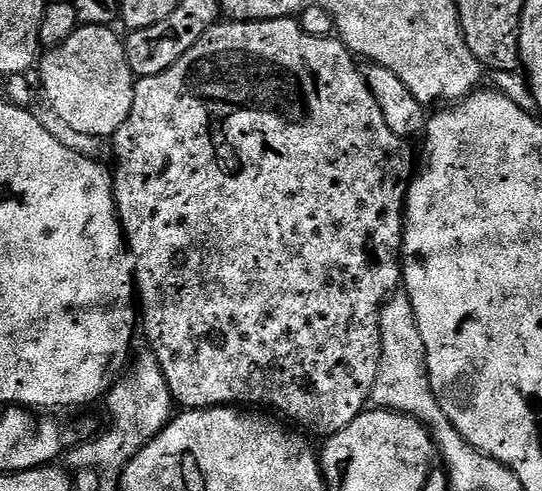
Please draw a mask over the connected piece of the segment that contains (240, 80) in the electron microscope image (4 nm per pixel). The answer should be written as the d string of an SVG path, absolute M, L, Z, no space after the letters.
M296 18L255 21L254 23L218 21L203 33L203 37L193 48L179 57L165 72L159 73L157 76L138 78L134 82L135 97L131 105L131 113L111 139L114 147L113 155L117 158L117 171L115 167L112 172L113 196L117 202L117 214L121 217L122 230L127 236L128 250L135 260L135 289L139 294L140 308L143 310L143 331L149 334L150 341L148 342L158 355L162 373L165 374L174 404L178 408L203 411L207 407L258 403L261 406L258 408L274 407L278 411L276 414L278 416L286 415L286 417L281 417L288 420L290 424L298 423L298 425L293 425L298 428L306 427L306 429L301 429L306 432L314 431L315 434L321 435L320 437L328 437L347 429L347 425L351 425L351 421L355 421L355 417L359 417L361 412L366 410L373 394L375 377L379 373L379 361L381 360L381 309L390 295L394 294L403 283L405 199L409 195L409 185L413 182L415 166L413 167L413 155L409 152L410 144L406 140L395 137L395 133L391 133L391 128L387 126L387 120L383 117L383 109L379 109L379 101L375 101L375 97L371 97L371 89L365 80L364 70L360 66L357 68L356 62L358 60L354 53L341 42L340 38L311 37L311 33L304 31Z

